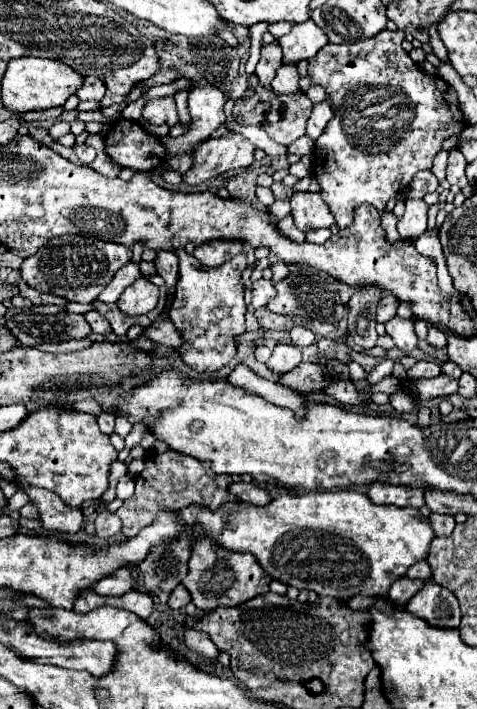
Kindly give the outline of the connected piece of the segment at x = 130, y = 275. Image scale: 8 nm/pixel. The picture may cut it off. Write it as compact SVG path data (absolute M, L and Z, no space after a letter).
M136 262L126 264L124 268L120 268L120 270L114 274L112 282L110 282L110 284L106 286L106 290L98 296L98 300L100 300L100 302L106 302L106 304L116 302L116 300L120 298L120 294L122 294L128 286L132 286L138 278L142 278L142 272L138 270L138 264L136 264Z

